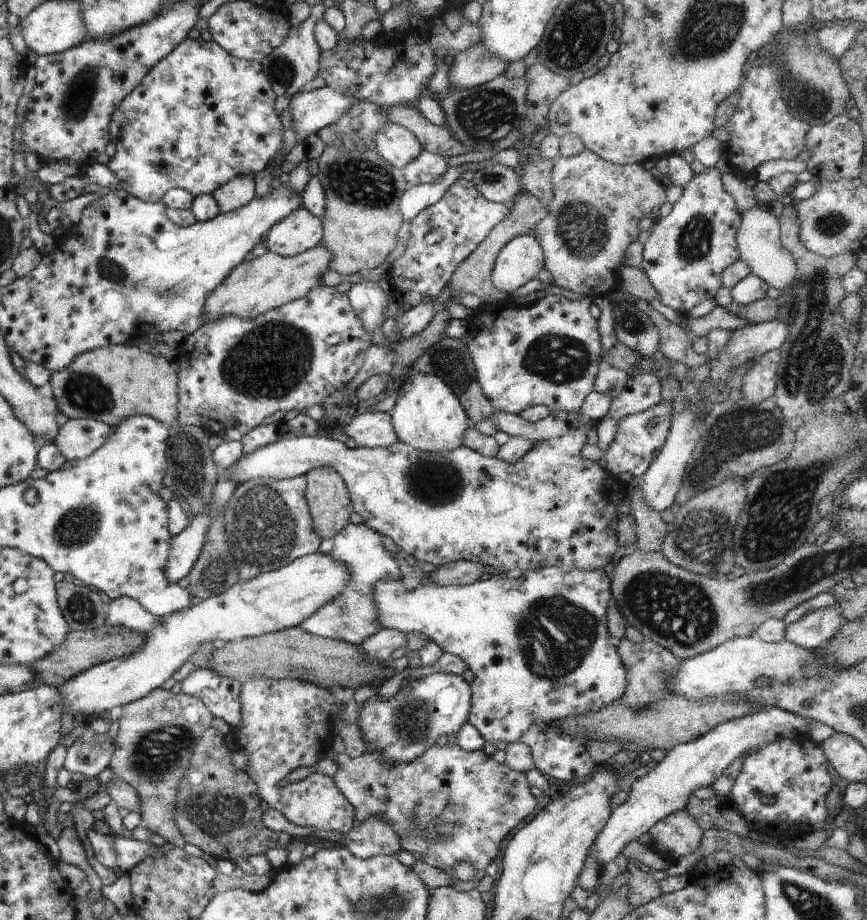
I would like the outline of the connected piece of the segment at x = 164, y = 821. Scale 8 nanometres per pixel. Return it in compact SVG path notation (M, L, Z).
M158 688L147 697L122 706L120 728L115 739L115 750L109 762L109 768L114 776L123 782L129 783L139 795L140 805L138 811L142 816L142 826L151 833L160 835L166 844L182 849L186 842L178 831L174 822L175 797L178 784L189 768L193 749L196 747L200 736L212 725L213 715L198 697L189 696L180 692L173 694L171 691Z

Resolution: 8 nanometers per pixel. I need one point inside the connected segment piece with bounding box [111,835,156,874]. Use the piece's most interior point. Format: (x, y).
(128, 853)

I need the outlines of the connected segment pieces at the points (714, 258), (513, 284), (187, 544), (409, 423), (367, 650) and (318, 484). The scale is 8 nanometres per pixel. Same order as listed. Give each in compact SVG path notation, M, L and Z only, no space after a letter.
M715 167L706 168L703 173L693 176L693 180L683 190L680 200L674 204L670 214L666 218L655 220L650 229L652 234L644 243L641 270L662 303L682 316L687 316L695 306L715 298L718 289L723 286L723 271L740 260L736 236L741 226L741 214L733 197L723 190L721 174Z
M519 235L500 250L491 282L499 292L510 295L545 268L543 251L534 236Z
M202 512L191 517L188 526L180 534L172 537L170 558L165 572L168 582L178 583L190 573L202 552L210 524L212 524L210 514Z
M413 373L400 387L394 408L388 412L397 440L412 449L430 453L444 453L462 447L470 420L448 386L435 375Z
M382 627L378 633L368 638L360 648L370 659L387 663L395 650L406 648L406 646L406 633Z
M325 466L310 470L305 477L312 526L320 538L334 538L348 524L353 512L345 481L336 470Z

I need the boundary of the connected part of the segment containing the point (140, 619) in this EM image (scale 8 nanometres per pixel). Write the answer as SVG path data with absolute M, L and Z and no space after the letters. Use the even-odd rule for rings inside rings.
M125 597L110 601L107 611L108 623L136 633L146 633L159 618L149 614L136 600Z

